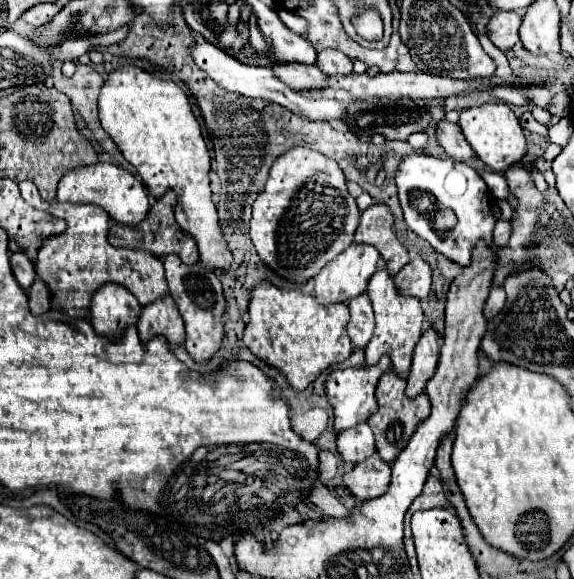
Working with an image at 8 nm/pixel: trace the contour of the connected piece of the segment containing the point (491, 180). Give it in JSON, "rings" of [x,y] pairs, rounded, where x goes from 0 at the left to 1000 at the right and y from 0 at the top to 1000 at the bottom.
{"rings":[[[833,295],[833,302],[840,302],[843,316],[850,320],[850,326],[857,330],[861,340],[868,340],[868,344],[882,344],[892,358],[902,354],[899,340],[889,337],[889,330],[885,330],[885,323],[882,323],[882,309],[875,306],[875,299],[864,299],[864,295]]]}

